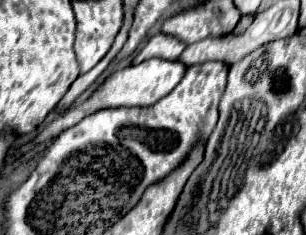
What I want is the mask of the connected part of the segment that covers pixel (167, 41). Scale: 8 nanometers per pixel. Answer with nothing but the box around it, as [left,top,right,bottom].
[133,32,187,64]

